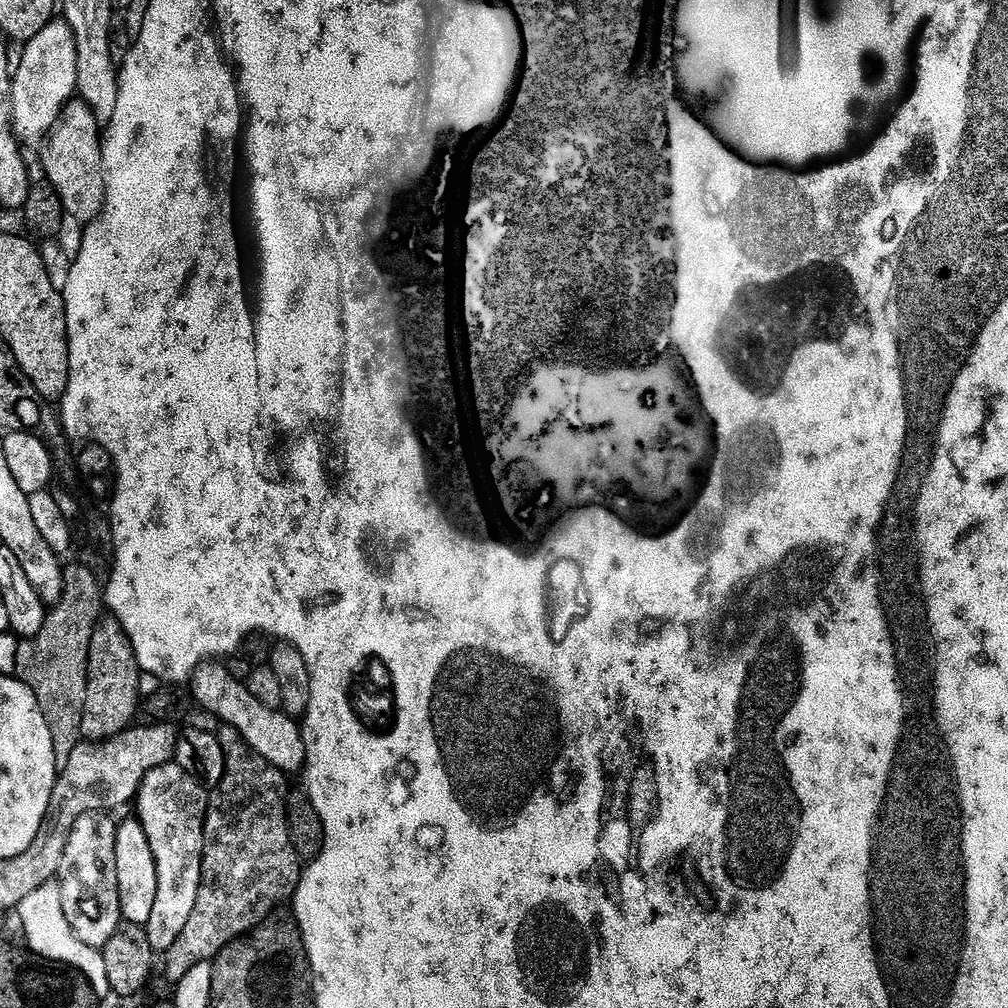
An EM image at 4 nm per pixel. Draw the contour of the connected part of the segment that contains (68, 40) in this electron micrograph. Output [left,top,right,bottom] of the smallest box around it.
[9,18,77,135]

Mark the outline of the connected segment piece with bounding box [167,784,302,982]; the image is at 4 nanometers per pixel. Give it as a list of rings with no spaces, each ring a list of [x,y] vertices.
[[[217,784],[210,796],[210,830],[204,834],[204,858],[202,862],[202,874],[200,875],[200,889],[198,890],[198,902],[194,903],[194,910],[190,913],[190,922],[186,922],[186,930],[174,942],[171,951],[172,954],[172,973],[167,976],[169,981],[175,982],[181,980],[194,966],[205,962],[215,961],[215,958],[223,948],[232,943],[233,940],[239,940],[241,936],[248,935],[254,928],[259,928],[265,920],[273,915],[272,912],[279,904],[289,903],[290,898],[295,897],[296,888],[300,885],[302,875],[302,861],[300,855],[294,850],[290,830],[288,829],[288,806],[286,803],[286,784]]]

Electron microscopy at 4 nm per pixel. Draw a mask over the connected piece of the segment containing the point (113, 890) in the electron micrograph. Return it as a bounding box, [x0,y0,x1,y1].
[58,812,119,916]

